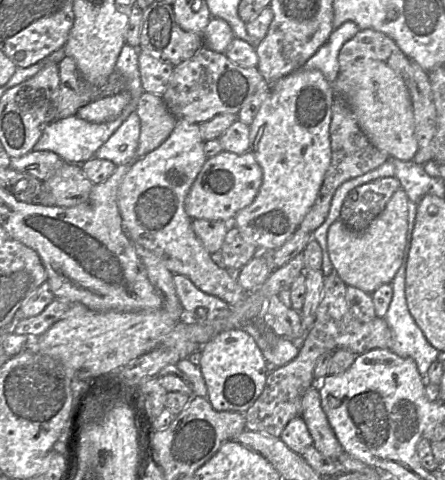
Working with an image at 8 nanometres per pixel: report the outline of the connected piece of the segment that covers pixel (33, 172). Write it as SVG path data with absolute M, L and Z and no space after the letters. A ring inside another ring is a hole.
M31 151L21 157L10 158L10 167L45 181L63 165L65 161L51 151Z

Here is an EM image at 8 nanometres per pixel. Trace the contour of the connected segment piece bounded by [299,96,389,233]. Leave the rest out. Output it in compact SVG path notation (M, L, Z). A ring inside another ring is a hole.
M336 96L332 105L332 117L330 123L330 142L331 142L331 162L325 174L324 181L316 198L314 205L311 207L299 228L308 233L312 233L325 221L332 197L337 188L345 181L361 176L371 170L376 169L386 161L389 156L377 149L368 140L366 135L359 127L351 109L346 101Z

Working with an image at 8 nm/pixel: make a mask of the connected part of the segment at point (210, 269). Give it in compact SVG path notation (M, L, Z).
M177 120L170 136L155 150L140 159L135 159L121 181L117 193L117 204L122 219L122 227L132 243L137 243L156 254L173 274L190 279L201 291L220 298L229 306L246 298L247 292L236 279L236 273L222 266L217 256L212 256L202 245L192 228L192 219L184 207L185 199L197 175L207 160L204 141L199 124Z

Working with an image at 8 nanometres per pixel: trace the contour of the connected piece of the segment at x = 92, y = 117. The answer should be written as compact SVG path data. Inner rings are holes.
M123 91L117 95L99 98L81 107L76 116L91 122L105 123L115 120L130 101L128 91Z

